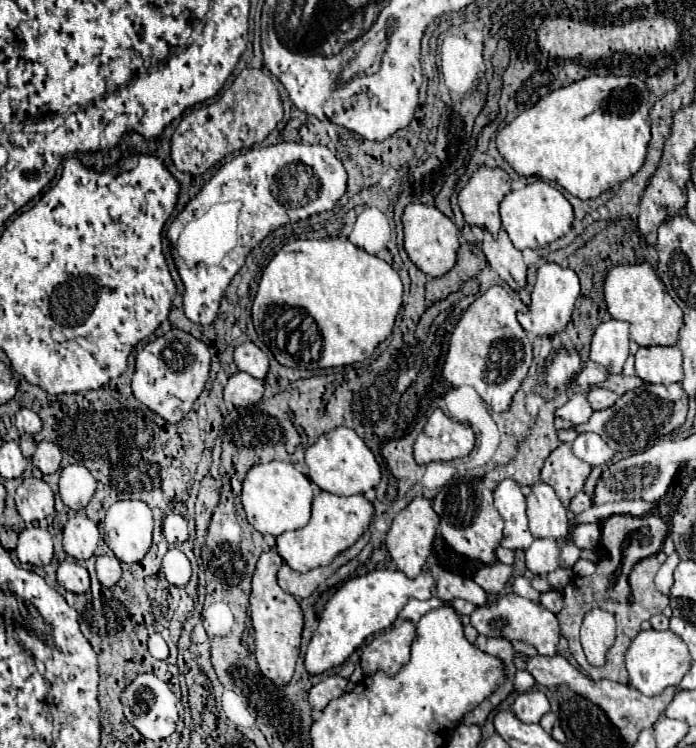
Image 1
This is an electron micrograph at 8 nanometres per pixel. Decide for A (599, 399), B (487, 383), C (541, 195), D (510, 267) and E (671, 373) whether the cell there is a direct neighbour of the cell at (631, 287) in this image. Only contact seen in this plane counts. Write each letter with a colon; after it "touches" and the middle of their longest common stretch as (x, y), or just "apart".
A: apart
B: apart
C: apart
D: apart
E: touches (658, 345)

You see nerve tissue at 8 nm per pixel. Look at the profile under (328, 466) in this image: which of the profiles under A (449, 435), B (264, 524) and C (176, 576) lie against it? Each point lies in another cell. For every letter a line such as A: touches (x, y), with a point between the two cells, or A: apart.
A: apart
B: touches (309, 477)
C: apart

